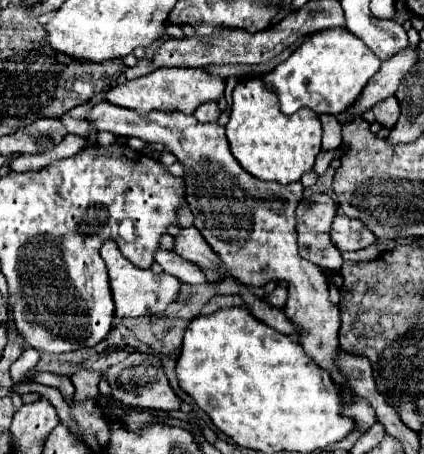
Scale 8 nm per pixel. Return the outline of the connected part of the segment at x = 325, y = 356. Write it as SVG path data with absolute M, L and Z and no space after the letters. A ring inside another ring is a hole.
M105 104L105 107L93 107L90 114L86 116L98 130L108 130L114 136L136 136L142 138L144 142L150 144L162 144L168 150L174 152L174 156L186 166L186 196L188 196L188 206L196 216L194 226L200 230L204 240L212 246L212 250L220 256L222 268L218 272L206 272L208 282L218 282L222 276L234 276L246 286L260 288L264 282L270 280L284 280L288 284L288 300L286 300L286 316L302 330L302 338L298 342L304 346L306 354L312 356L312 360L328 370L336 382L346 386L344 376L338 372L334 358L338 350L338 328L340 328L340 310L336 304L328 300L328 280L322 268L316 264L300 258L298 254L298 234L296 234L296 216L294 210L302 200L304 186L302 182L292 182L292 184L278 184L278 182L264 182L248 174L232 156L224 126L218 122L196 122L194 116L186 116L180 112L150 112L148 116L140 116L135 110Z

